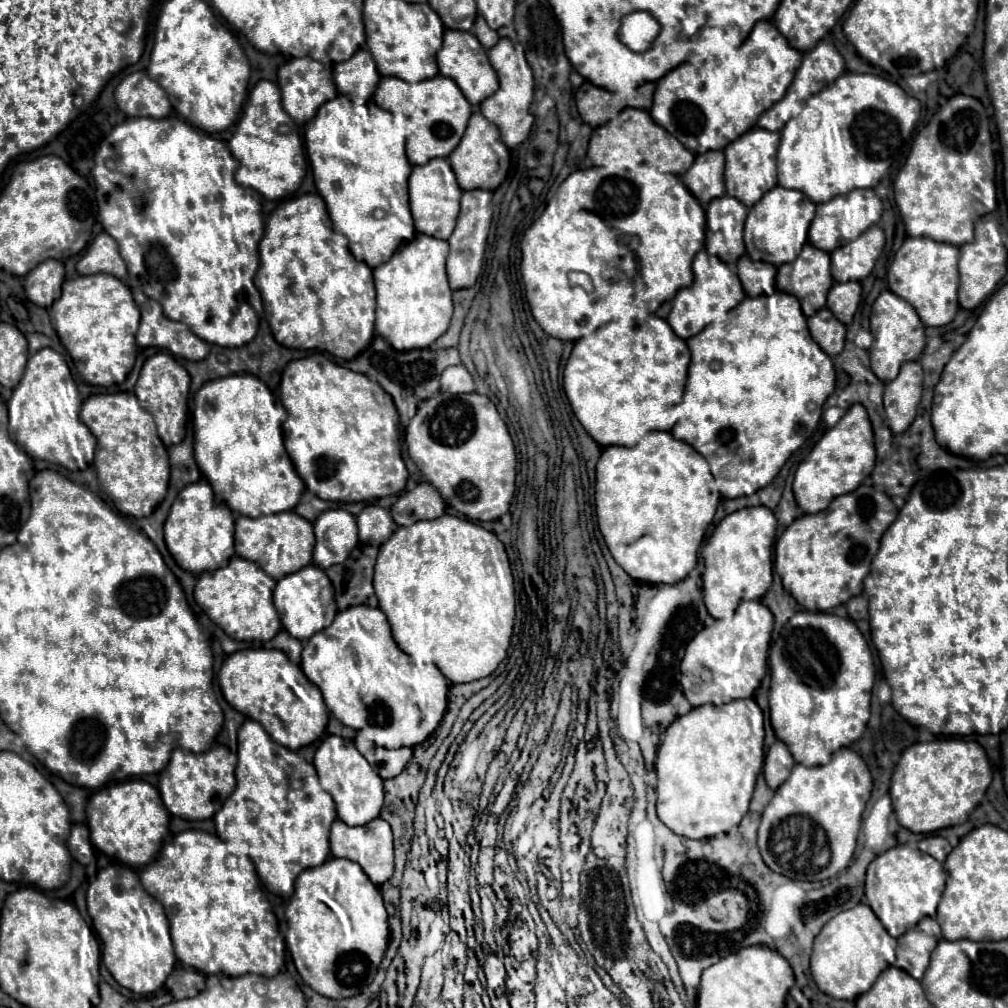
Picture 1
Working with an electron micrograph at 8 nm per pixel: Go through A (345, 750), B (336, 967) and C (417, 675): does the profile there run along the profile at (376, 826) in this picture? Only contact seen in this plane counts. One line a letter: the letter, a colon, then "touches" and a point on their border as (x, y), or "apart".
A: touches (356, 825)
B: touches (359, 866)
C: apart

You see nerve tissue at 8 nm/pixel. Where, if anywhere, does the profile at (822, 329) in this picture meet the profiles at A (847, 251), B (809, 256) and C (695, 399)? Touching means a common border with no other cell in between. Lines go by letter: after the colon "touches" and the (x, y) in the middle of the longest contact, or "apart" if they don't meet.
A: apart
B: touches (817, 311)
C: touches (815, 341)

